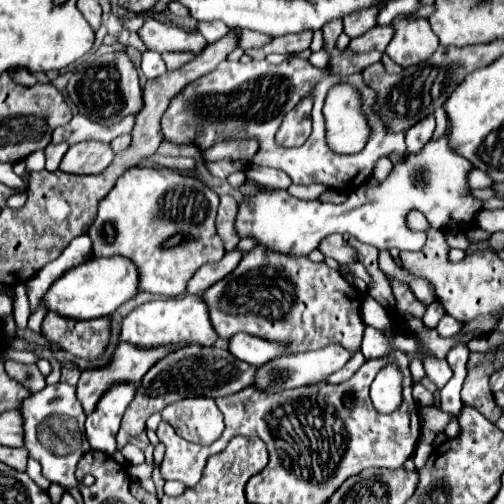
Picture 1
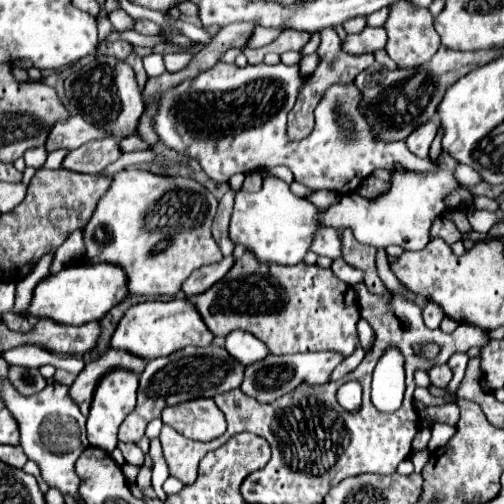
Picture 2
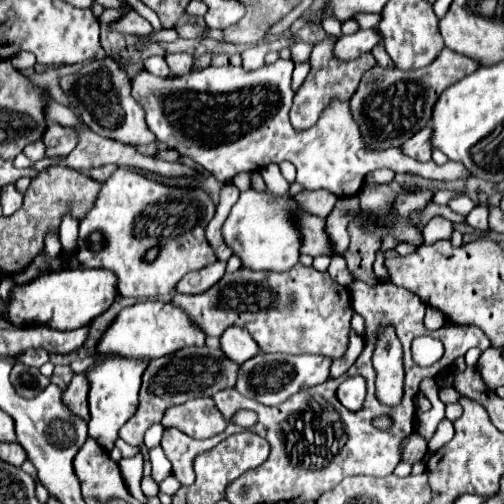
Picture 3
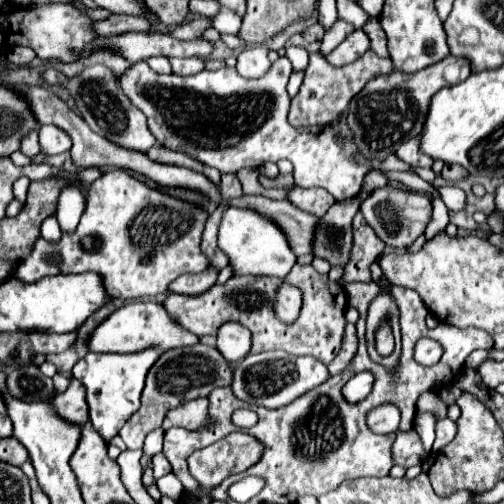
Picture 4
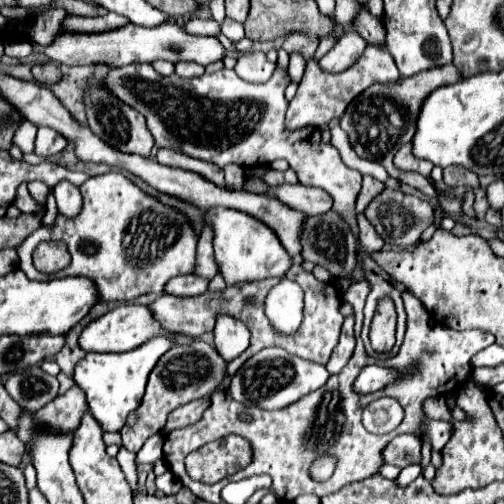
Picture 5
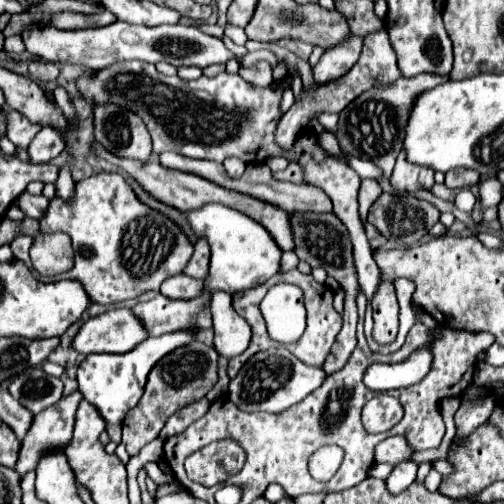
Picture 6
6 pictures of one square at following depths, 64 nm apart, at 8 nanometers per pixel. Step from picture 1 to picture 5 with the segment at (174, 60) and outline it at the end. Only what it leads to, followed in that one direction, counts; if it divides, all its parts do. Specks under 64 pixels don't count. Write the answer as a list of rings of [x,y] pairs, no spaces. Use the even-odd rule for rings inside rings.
[[[184,62],[184,64],[174,64],[176,74],[182,78],[196,78],[200,74],[204,74],[204,66],[202,64],[192,64],[192,62]]]

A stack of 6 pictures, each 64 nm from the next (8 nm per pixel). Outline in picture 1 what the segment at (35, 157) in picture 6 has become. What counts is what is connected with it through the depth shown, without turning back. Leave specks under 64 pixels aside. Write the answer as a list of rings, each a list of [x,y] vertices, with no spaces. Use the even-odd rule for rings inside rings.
[[[76,114],[66,126],[60,126],[52,134],[52,142],[68,142],[68,144],[78,144],[84,140],[98,140],[98,142],[110,142],[120,134],[130,134],[134,128],[136,116],[126,116],[118,124],[112,126],[102,126],[92,120],[88,120],[82,114]]]

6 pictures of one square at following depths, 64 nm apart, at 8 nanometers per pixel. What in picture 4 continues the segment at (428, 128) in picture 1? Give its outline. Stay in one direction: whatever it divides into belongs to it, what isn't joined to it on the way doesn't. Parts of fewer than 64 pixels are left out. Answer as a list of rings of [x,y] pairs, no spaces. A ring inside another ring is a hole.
[[[420,136],[412,138],[412,140],[406,140],[398,150],[396,150],[396,156],[402,158],[404,162],[412,164],[412,166],[432,166],[432,158],[430,156],[424,156],[420,152]]]

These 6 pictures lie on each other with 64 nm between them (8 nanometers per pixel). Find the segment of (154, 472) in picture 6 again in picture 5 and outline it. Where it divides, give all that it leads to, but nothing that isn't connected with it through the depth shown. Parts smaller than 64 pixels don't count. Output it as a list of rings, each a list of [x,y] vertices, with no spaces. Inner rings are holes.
[[[166,470],[162,476],[158,476],[158,478],[156,478],[156,488],[158,488],[158,490],[162,490],[166,496],[174,496],[174,494],[178,494],[178,492],[180,492],[182,484],[178,482],[178,478],[176,478],[170,470]]]

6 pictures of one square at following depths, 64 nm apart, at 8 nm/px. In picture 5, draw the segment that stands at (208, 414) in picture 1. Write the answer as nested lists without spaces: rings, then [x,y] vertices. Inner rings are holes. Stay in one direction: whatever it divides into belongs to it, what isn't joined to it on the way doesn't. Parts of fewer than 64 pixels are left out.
[[[200,398],[200,400],[192,400],[188,404],[172,410],[168,414],[166,426],[162,428],[162,434],[168,434],[174,428],[184,428],[184,426],[190,426],[190,424],[196,424],[202,418],[208,404],[210,404],[210,398]]]

